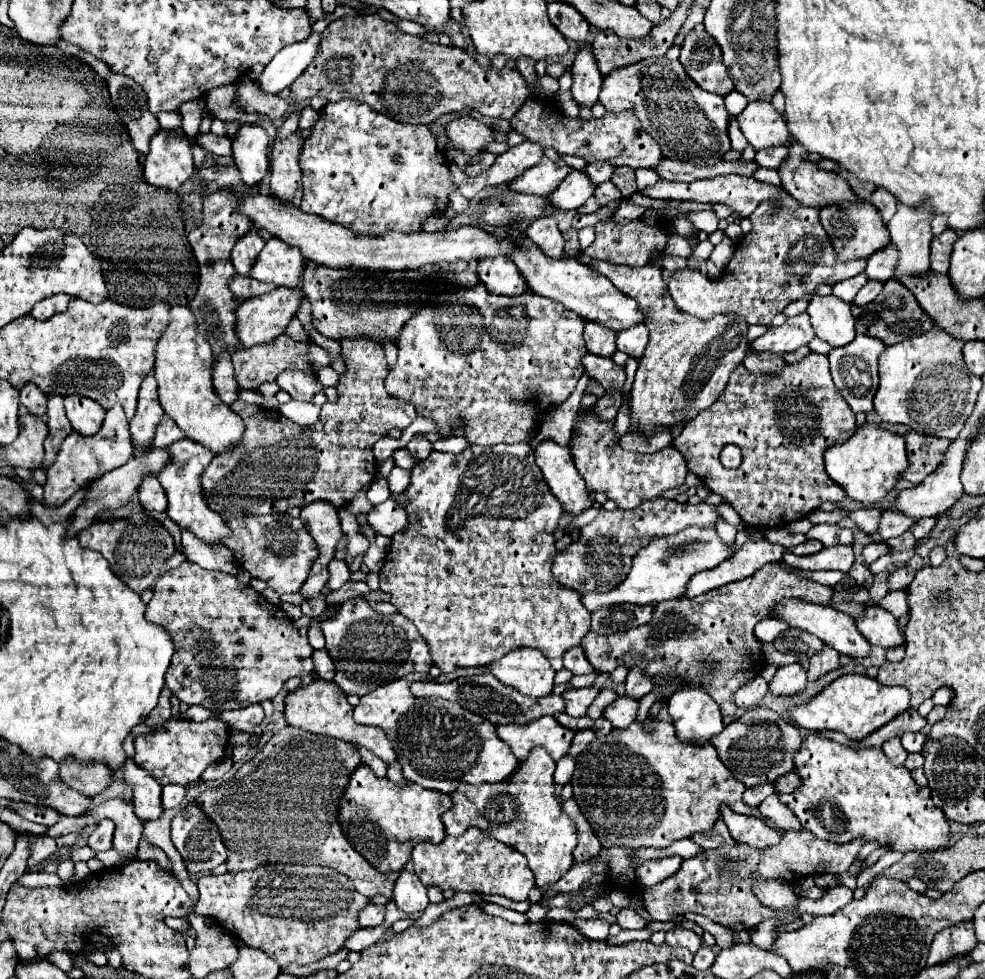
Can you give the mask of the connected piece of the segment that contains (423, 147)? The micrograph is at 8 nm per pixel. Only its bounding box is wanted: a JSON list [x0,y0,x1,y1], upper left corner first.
[300,100,456,236]

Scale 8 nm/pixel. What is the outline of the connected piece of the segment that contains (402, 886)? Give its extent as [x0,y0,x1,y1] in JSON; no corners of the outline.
[392,870,430,914]

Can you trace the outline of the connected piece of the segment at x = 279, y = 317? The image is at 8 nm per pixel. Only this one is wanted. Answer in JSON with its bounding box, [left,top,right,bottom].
[236,288,304,348]

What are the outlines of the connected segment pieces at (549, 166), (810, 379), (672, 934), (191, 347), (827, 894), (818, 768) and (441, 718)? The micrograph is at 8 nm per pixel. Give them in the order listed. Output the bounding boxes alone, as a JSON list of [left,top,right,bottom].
[[508,156,572,196],[674,352,856,530],[666,928,700,954],[154,306,244,454],[792,888,852,918],[780,732,950,854],[354,674,520,794]]

